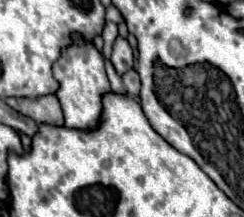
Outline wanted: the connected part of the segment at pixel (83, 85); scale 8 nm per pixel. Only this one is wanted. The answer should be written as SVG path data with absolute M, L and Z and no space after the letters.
M80 39L68 49L64 49L64 55L54 63L54 75L60 83L60 91L56 93L64 111L66 127L68 129L84 129L92 131L102 121L102 97L110 93L110 83L104 71L104 59L100 51L94 45L84 45Z

